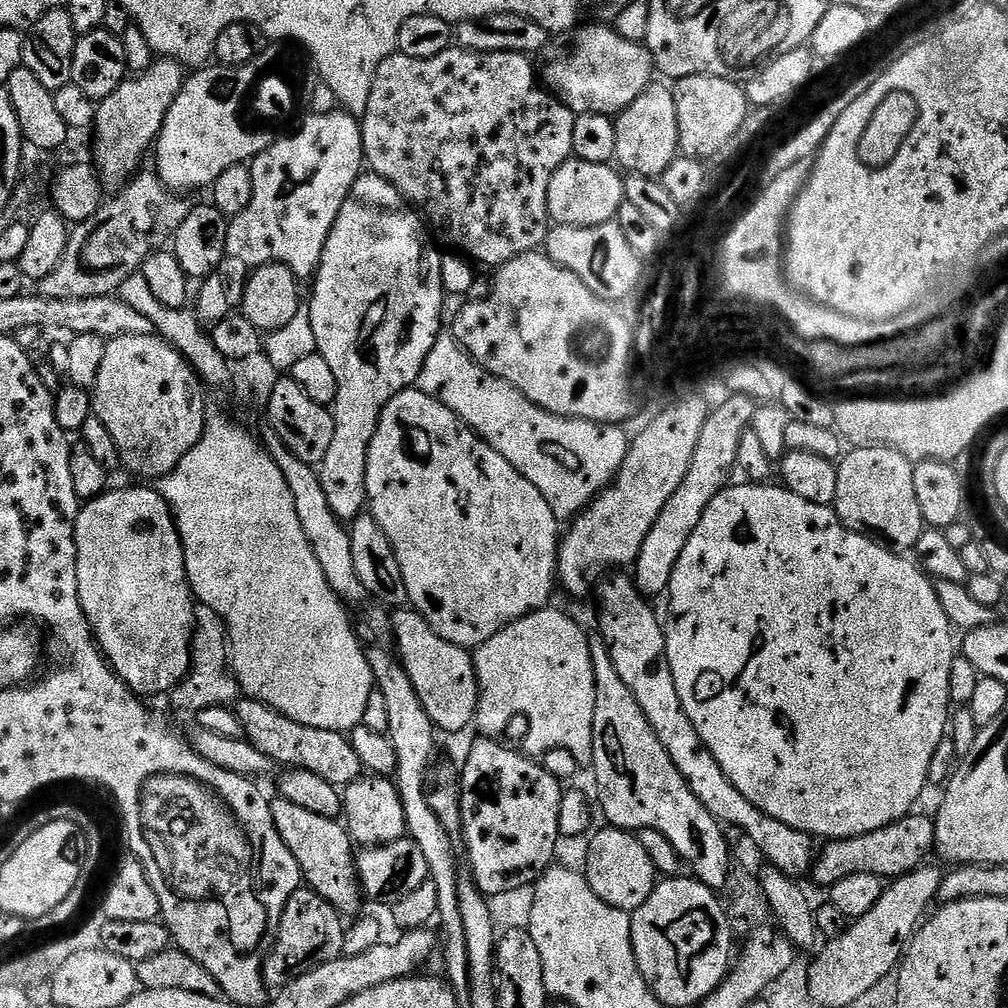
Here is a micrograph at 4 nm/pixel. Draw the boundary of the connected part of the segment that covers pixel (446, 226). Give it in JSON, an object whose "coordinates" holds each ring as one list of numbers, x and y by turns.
{"coordinates":[[459,46,447,48,434,58,410,58,393,54,387,56,382,66,378,68,378,74,374,78,374,86,370,92,370,102,366,102,366,110,362,114,364,159,367,167,375,175,391,182,409,204,419,209,434,232,434,227,436,227,437,237,440,235,446,243,453,244,456,247,453,249,459,250,477,265,499,266,522,254,535,252,545,247,550,231,548,218,550,178,554,178,558,166,573,159,574,122,577,113,573,112,568,105,563,104,555,95,545,91,538,79,538,68,535,68,528,60,531,59,523,52,466,52]]}

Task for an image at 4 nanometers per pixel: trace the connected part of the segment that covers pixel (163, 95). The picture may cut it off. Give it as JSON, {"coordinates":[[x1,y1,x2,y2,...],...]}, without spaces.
{"coordinates":[[160,58,152,68,139,73,135,78,125,79,124,83,110,94,110,98,99,101,96,109,96,160,94,167,103,183,119,189,127,185,141,171,140,163,144,155,149,155,164,125,168,111,186,81,185,65,174,60]]}

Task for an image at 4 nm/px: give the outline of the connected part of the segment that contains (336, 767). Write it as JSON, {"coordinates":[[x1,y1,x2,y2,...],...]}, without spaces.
{"coordinates":[[251,698,237,699,234,711,241,723,243,739,250,741,258,750,262,750,262,754,285,769,305,768,310,770,310,774,318,774,318,778,326,778,326,782,337,786,352,784,362,774,358,754,354,754,352,741,343,732,302,726,302,722,294,722,294,718,286,718,286,714]]}

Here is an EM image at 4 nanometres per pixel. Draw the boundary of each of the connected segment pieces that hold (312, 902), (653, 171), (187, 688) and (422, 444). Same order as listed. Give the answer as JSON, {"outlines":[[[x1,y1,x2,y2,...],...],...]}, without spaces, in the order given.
{"outlines":[[[302,886,294,894,290,894,282,918,274,928,272,953,269,951,264,957,265,985,272,990,285,988,289,982,297,980,310,969,344,955,343,936,346,924,340,920,343,919,339,910,312,888]],[[667,83,664,84,649,84,641,96,634,98,634,102,630,102,630,106,615,117,615,163,625,173,653,178,663,177,670,162,674,162,680,152,678,114,674,114,674,94,671,87]],[[199,603,195,607,195,629,192,639,192,665,182,683,173,688,168,699,180,710,197,712,204,708,229,705,240,692,235,675,228,669,230,648,227,643,227,625,216,611]],[[413,386,400,392,382,410,382,418,378,422,378,430,374,434,374,442,370,442,370,454,366,458,366,490,368,491,367,507,370,514,382,526,386,538,390,538,390,546,398,558,398,566,402,566,402,582,406,582,406,590,411,607,422,613,426,622,446,642,454,642,458,646,469,650,475,650,485,644,498,630,510,626,518,618,522,618,531,612,537,612,539,608,549,607,552,596,552,587,558,584,558,549,561,542,562,524,557,520,554,510,550,510,550,502,538,494,538,486,534,486,498,450,492,447,480,437,475,430,454,414,442,402,430,398,430,394,421,392,419,387]]]}

